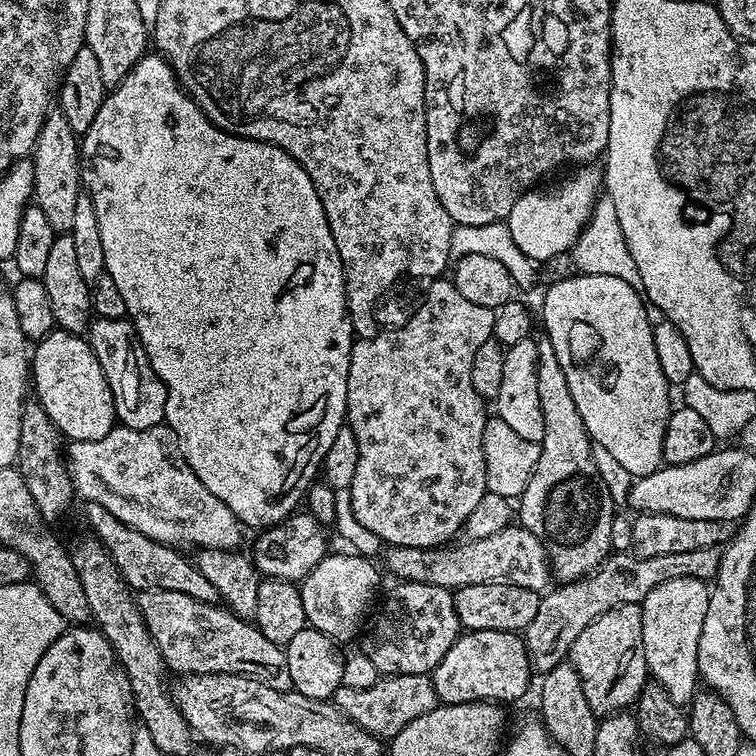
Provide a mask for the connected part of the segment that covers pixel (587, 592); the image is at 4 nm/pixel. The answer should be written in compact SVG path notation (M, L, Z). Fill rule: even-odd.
M719 547L699 548L698 550L682 550L678 554L654 554L654 558L640 558L631 551L613 551L600 563L593 572L582 577L580 580L569 580L561 583L560 588L553 587L545 591L540 597L538 614L534 614L534 622L525 628L522 635L524 644L528 648L528 657L532 663L533 673L543 674L554 670L554 666L565 663L566 657L571 653L574 646L574 638L598 618L598 614L606 614L606 610L614 610L614 606L626 606L627 604L640 604L654 590L654 586L662 586L662 582L670 582L674 578L698 578L705 582L716 579L716 572L720 569L722 552Z

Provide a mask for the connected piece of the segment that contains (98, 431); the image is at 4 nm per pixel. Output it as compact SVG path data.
M53 330L35 341L30 356L30 384L34 392L36 388L35 399L42 410L46 410L50 422L54 422L61 437L69 441L106 438L117 423L106 374L102 366L98 366L98 358L83 335Z

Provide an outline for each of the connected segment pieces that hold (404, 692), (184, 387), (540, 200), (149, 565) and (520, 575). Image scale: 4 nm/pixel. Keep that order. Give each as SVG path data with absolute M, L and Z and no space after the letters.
M398 674L384 676L374 686L366 686L362 690L341 688L336 691L334 703L341 712L345 712L362 730L381 738L391 738L402 730L402 726L410 726L414 718L422 718L437 706L436 691L428 674Z
M145 54L141 57L138 63L128 71L126 78L122 78L119 84L105 95L94 122L90 122L90 126L82 134L79 149L80 178L86 185L86 195L92 200L94 214L98 214L98 234L102 234L102 250L106 254L104 271L110 278L114 278L114 282L118 286L118 294L122 294L122 302L126 302L127 319L131 320L132 325L136 328L138 338L146 350L146 358L150 358L150 366L154 366L154 374L158 374L158 378L166 386L168 397L166 398L164 423L176 435L176 444L180 447L180 453L186 458L190 470L194 470L194 474L198 474L202 486L206 486L206 490L210 490L210 494L214 494L214 498L226 502L228 509L240 519L241 525L248 527L249 524L250 527L256 528L255 530L263 530L271 528L274 524L281 524L286 517L291 516L301 507L308 487L314 483L321 471L330 446L334 446L334 438L338 438L338 430L345 427L348 415L346 382L350 370L350 353L354 343L352 322L348 319L348 299L344 289L344 267L340 261L338 246L334 246L334 234L330 234L330 226L326 222L326 210L322 210L318 190L314 186L314 182L310 182L310 174L306 174L304 167L289 152L283 152L278 146L267 144L261 140L248 140L245 136L235 136L222 131L217 124L212 124L210 118L206 118L203 110L180 87L172 68L159 54Z
M580 166L575 169L576 172L573 174L569 180L564 180L561 184L556 184L553 188L540 188L544 186L536 186L533 187L531 190L524 192L521 196L516 199L514 202L514 206L510 210L510 214L506 218L506 225L508 224L508 232L512 235L512 244L514 247L517 248L518 251L521 252L524 256L529 256L530 259L536 260L536 262L542 262L546 258L554 258L554 254L562 254L563 252L567 252L569 250L575 249L576 239L579 238L580 235L585 235L586 229L589 227L591 218L592 218L592 208L596 205L598 197L601 195L602 192L602 172L599 167L592 168L596 166Z
M88 502L83 506L84 516L92 527L91 535L104 544L104 549L112 556L113 562L118 566L129 588L178 590L178 594L190 594L190 598L198 598L207 604L217 603L218 595L214 586L210 584L209 579L202 576L189 557L188 560L184 557L187 555L181 554L170 544L163 544L154 538L146 538L146 534L114 518L114 514L110 514L110 510L106 510L100 504Z
M509 526L477 540L465 539L461 548L393 548L388 551L388 568L400 582L413 580L443 588L457 589L475 584L514 584L543 593L549 587L548 555L542 542L530 530Z

